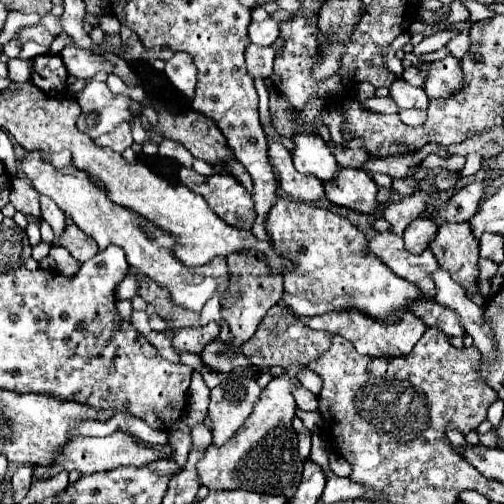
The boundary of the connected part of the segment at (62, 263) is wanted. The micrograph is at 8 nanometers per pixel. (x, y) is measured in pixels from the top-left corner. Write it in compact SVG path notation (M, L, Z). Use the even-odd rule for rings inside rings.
M62 246L51 247L48 255L54 258L57 262L58 272L64 276L71 277L75 275L81 265L81 263L75 260Z

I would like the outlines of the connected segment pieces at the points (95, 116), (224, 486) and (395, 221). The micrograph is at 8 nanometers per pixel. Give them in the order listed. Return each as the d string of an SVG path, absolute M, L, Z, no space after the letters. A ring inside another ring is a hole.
M87 82L83 90L75 94L81 116L77 118L77 128L91 138L111 132L119 122L131 120L131 98L113 94L105 82Z
M289 366L287 374L273 378L267 388L263 388L253 412L237 434L221 448L209 446L201 464L197 464L201 486L209 490L251 490L265 494L283 494L293 498L303 474L303 460L297 454L297 432L291 426L295 416L295 400L291 388L299 384L299 366Z
M417 192L413 196L403 196L401 202L389 204L383 208L383 218L389 222L389 232L395 236L403 236L405 228L425 212L425 204L429 202L427 192Z

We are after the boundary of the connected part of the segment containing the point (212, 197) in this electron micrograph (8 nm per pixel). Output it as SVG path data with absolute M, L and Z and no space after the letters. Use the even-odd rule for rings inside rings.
M181 168L179 178L191 192L203 196L209 208L213 208L213 212L217 212L217 216L221 216L221 220L225 220L229 226L251 230L255 222L253 200L251 194L243 188L243 184L235 176L231 174L201 176L195 170Z

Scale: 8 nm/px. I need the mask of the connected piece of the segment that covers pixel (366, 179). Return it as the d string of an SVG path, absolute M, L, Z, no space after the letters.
M341 168L337 174L337 180L333 184L323 184L325 196L337 204L345 206L363 214L375 214L379 212L379 204L375 200L377 184L365 170L353 170L353 168Z

